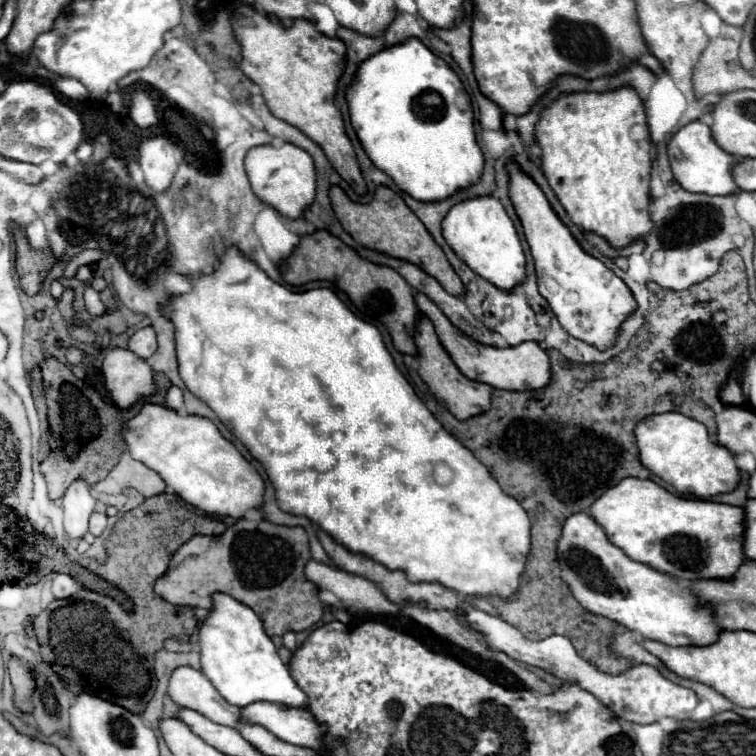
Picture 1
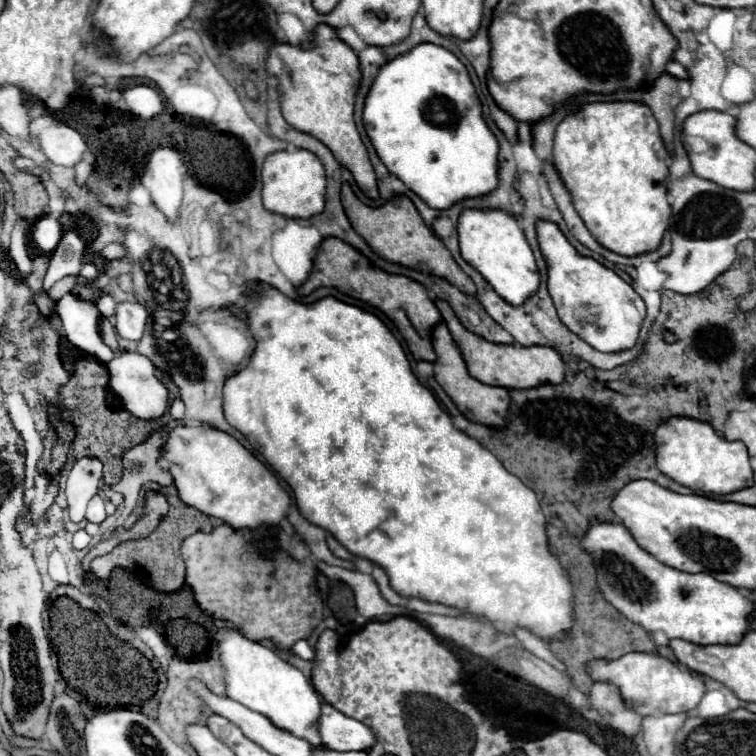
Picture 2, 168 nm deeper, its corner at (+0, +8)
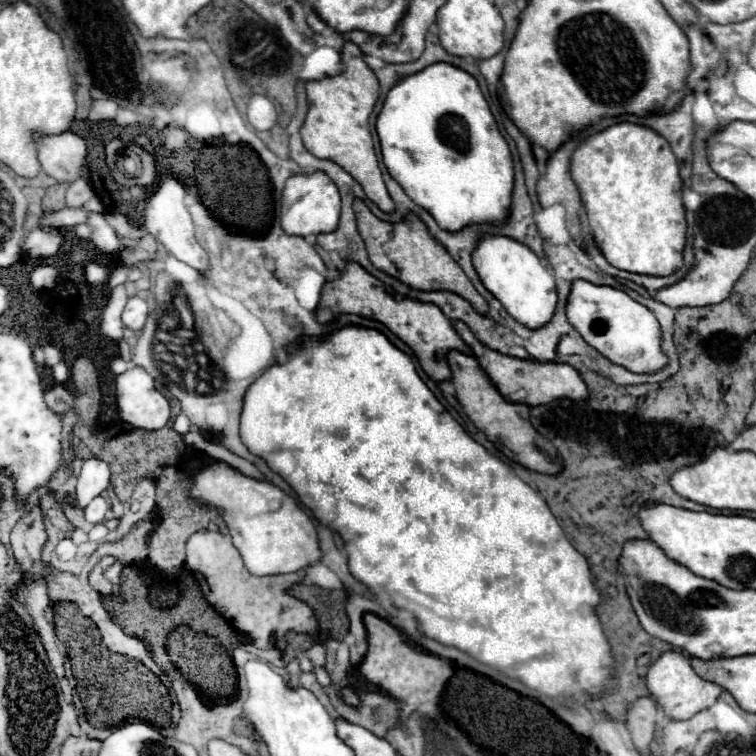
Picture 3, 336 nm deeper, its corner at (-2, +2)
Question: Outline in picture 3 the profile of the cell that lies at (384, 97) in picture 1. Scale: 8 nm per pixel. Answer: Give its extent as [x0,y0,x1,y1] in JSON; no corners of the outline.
[375,63,513,229]

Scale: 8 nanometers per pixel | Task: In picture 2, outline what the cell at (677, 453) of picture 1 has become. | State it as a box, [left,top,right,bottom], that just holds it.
[655,417,753,495]

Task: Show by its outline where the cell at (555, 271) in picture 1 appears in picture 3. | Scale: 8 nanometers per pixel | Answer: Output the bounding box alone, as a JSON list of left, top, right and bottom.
[565,279,667,373]

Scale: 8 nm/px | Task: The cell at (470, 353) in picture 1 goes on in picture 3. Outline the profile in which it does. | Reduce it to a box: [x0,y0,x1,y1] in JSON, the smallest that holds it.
[453,321,587,405]

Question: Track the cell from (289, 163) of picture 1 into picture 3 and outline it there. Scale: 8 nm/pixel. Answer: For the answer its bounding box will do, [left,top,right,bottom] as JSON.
[281,171,341,235]

